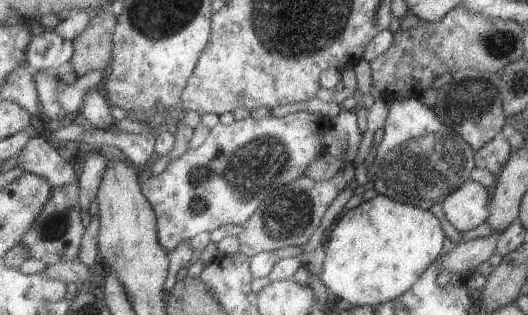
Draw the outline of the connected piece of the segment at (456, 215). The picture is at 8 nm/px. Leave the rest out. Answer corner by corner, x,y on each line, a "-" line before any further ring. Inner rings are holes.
468,179
462,187
452,191
450,197
446,197
442,209
446,221
464,235
466,231
486,221
488,203
490,197
486,193
486,187

